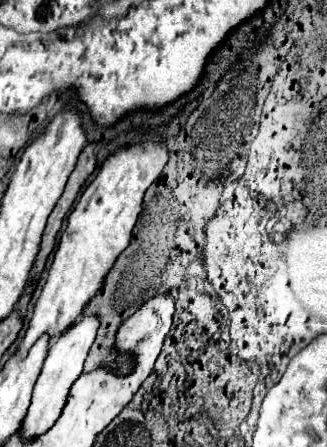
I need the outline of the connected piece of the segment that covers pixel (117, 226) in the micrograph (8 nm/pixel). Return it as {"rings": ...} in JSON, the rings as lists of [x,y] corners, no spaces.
{"rings":[[[149,142],[145,146],[123,148],[103,162],[99,174],[85,188],[79,204],[69,216],[65,232],[61,234],[61,242],[49,268],[47,282],[35,304],[35,312],[29,320],[25,338],[17,350],[21,358],[27,356],[29,348],[39,340],[39,336],[47,334],[51,344],[79,320],[85,306],[101,290],[113,262],[127,248],[131,230],[141,212],[143,194],[161,174],[167,160],[167,146]]]}

